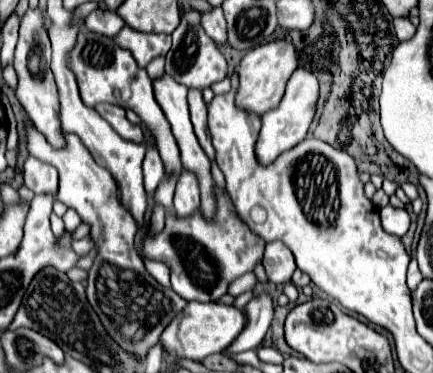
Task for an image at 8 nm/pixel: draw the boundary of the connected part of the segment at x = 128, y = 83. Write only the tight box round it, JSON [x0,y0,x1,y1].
[68,29,182,175]

